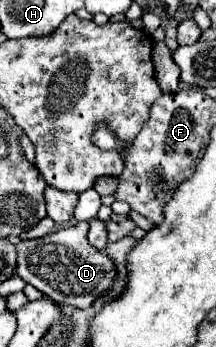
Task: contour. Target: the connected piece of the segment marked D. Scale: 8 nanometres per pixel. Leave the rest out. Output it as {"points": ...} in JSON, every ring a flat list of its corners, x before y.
{"points":[[80,221,74,227,60,229,40,239,22,241,16,245,16,273,24,283,34,285,38,291,44,293,56,305,68,305,86,309,92,301,104,293,114,281,114,263,108,255,94,249,88,239,88,221]]}

